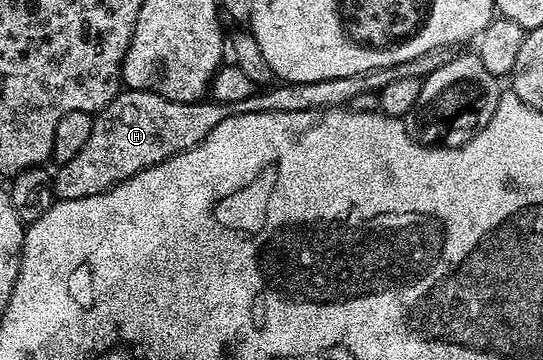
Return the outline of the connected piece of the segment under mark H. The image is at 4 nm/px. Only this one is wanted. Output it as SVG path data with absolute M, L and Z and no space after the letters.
M451 47L430 49L430 53L421 53L410 61L398 65L386 66L380 70L354 74L351 77L326 78L322 81L280 83L269 89L262 89L245 100L217 102L213 99L199 103L170 101L153 91L121 90L120 94L100 111L95 112L90 137L70 161L59 164L54 171L52 189L57 200L81 199L94 197L108 191L114 185L134 177L142 169L158 165L194 145L198 145L214 128L228 116L240 116L242 113L254 112L304 112L335 110L347 106L355 94L380 90L391 81L401 77L418 77L442 69L446 61L454 58Z

